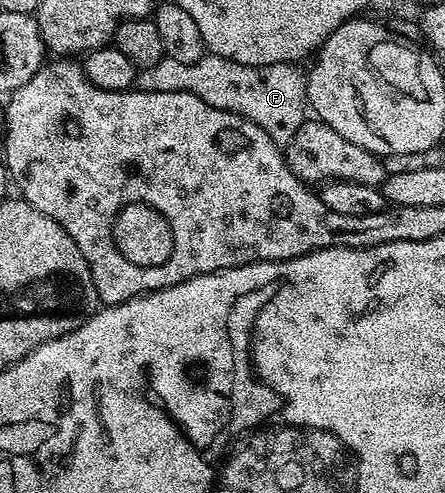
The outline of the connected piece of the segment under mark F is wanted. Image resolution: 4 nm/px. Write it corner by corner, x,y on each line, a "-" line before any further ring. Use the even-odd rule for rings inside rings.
205,54
192,64
173,62
173,58
164,56
161,62
136,71
134,87
140,92
192,92
209,106
223,108
227,112
236,112
239,116
252,120
254,124
261,126
261,130
265,130
265,134
273,138
275,144
286,146
290,144
293,134
297,134
297,130
309,116
307,76
299,73
297,69
295,64
266,64
254,68
210,54

